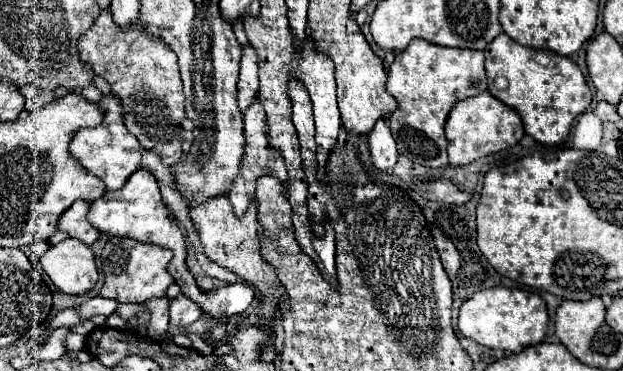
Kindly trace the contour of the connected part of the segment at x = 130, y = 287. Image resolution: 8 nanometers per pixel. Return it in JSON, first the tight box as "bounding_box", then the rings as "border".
{"bounding_box":[100,237,174,303],"border":[[[110,237],[102,251],[104,287],[100,289],[100,295],[118,299],[120,303],[142,303],[152,297],[164,297],[168,285],[174,283],[174,279],[168,273],[170,259],[172,251],[160,245],[142,243],[126,237]]]}

